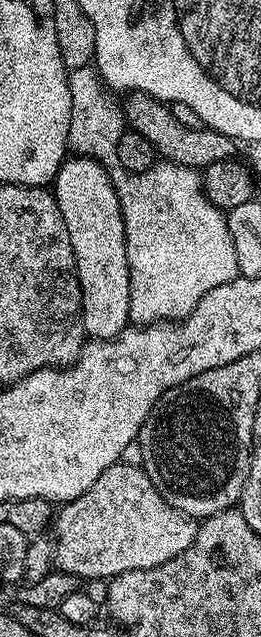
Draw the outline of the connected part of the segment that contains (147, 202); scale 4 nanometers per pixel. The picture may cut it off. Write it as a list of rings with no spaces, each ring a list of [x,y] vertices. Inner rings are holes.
[[[94,68],[70,70],[67,82],[69,99],[73,99],[67,144],[76,154],[94,157],[108,170],[117,191],[129,255],[130,324],[146,327],[164,319],[187,317],[213,287],[240,276],[226,212],[205,195],[200,170],[166,159],[156,160],[149,171],[129,173],[122,169],[115,144],[103,145],[103,141],[110,142],[121,132],[120,106],[118,109],[106,97]]]

